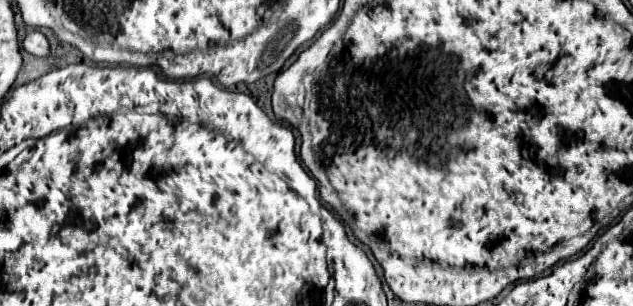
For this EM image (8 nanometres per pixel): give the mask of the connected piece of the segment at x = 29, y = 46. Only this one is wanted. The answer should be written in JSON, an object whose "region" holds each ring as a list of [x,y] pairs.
{"region":[[[38,29],[26,33],[26,37],[24,37],[24,41],[22,41],[22,47],[24,47],[28,53],[38,55],[38,57],[44,57],[44,55],[50,53],[50,49],[48,49],[48,39],[46,39],[46,35],[40,33]]]}

